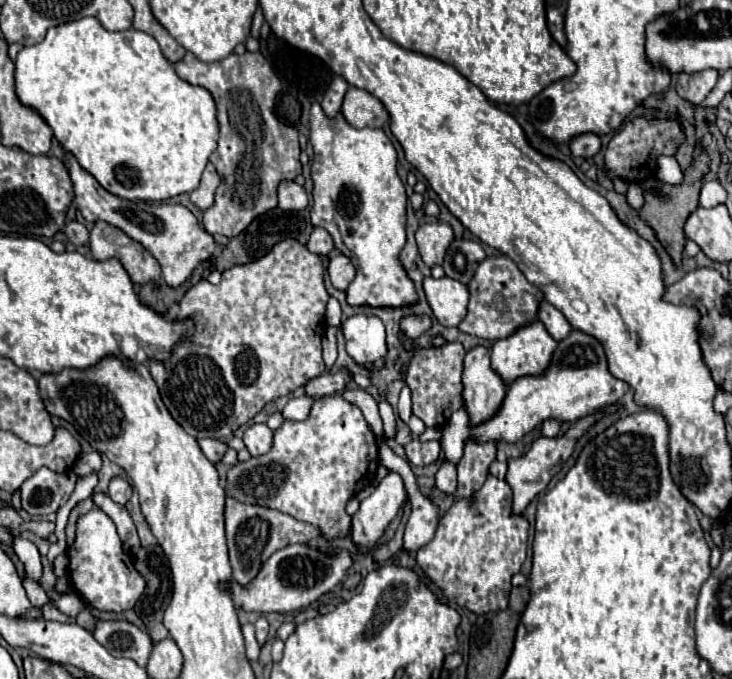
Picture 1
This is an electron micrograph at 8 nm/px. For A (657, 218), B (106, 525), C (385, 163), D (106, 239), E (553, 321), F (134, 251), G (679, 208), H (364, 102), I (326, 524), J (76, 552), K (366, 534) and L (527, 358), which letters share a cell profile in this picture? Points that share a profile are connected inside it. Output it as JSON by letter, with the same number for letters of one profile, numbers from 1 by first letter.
{"A":1,"B":2,"C":3,"D":4,"E":5,"F":4,"G":1,"H":6,"I":7,"J":2,"K":8,"L":9}

